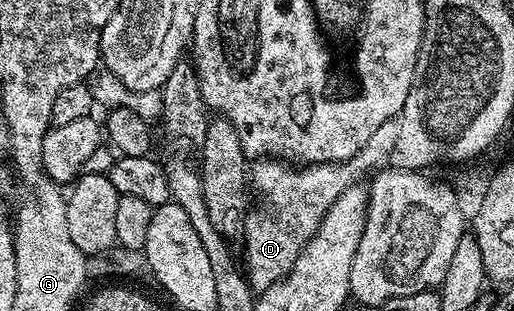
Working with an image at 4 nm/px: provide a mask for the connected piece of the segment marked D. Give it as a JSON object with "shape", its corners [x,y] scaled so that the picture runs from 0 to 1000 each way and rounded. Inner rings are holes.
{"shape":[[[778,373],[755,383],[728,418],[720,453],[712,457],[689,508],[665,524],[623,524],[582,537],[584,547],[564,547],[566,537],[543,511],[510,508],[496,524],[496,537],[488,537],[486,572],[492,601],[496,592],[525,650],[514,675],[498,685],[492,678],[481,691],[471,768],[473,788],[479,785],[479,887],[492,936],[514,936],[560,884],[586,804],[615,756],[632,688],[661,624],[691,595],[700,566],[735,527],[749,531],[747,521],[761,511],[780,418]]]}

